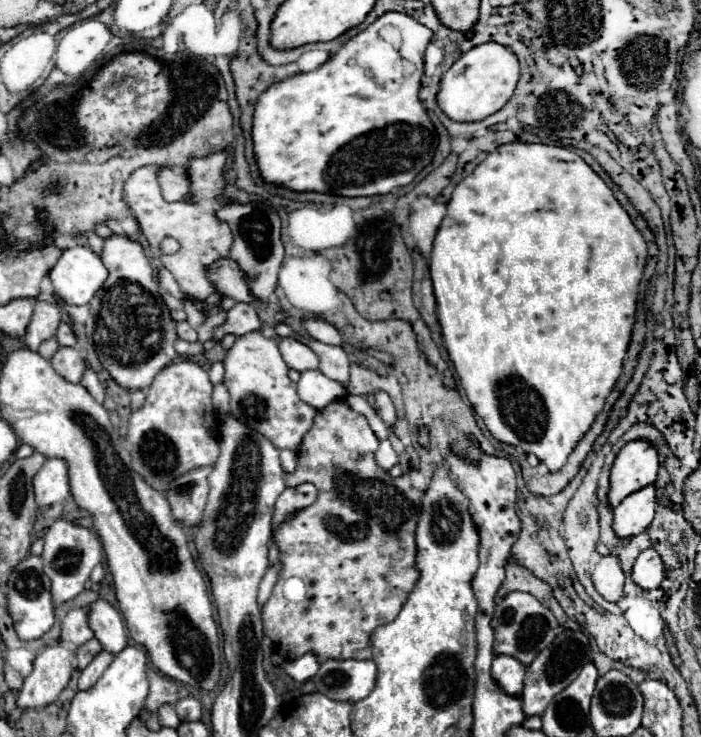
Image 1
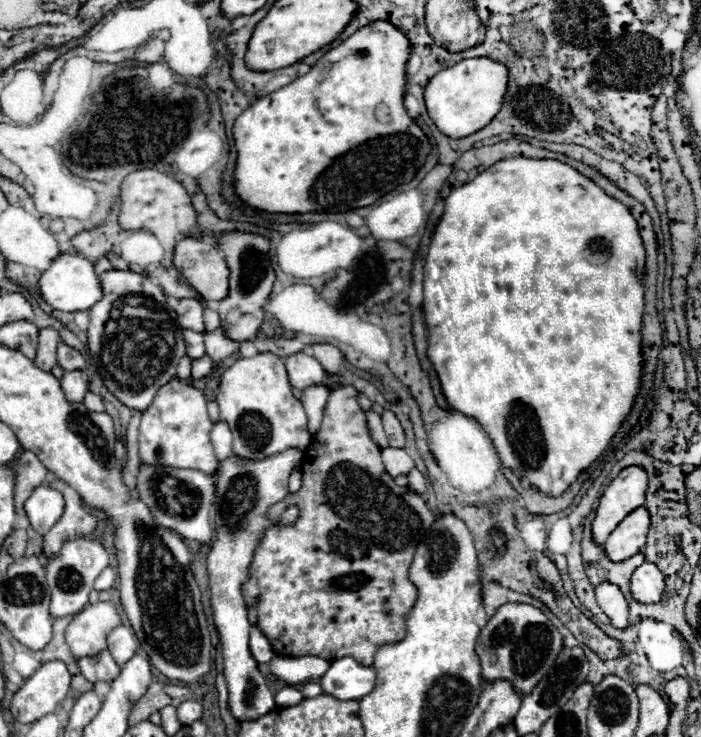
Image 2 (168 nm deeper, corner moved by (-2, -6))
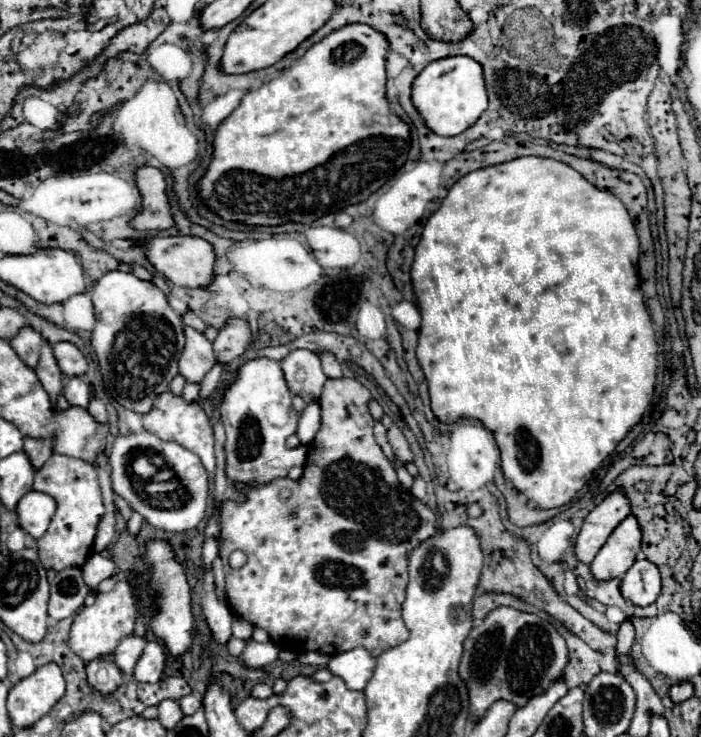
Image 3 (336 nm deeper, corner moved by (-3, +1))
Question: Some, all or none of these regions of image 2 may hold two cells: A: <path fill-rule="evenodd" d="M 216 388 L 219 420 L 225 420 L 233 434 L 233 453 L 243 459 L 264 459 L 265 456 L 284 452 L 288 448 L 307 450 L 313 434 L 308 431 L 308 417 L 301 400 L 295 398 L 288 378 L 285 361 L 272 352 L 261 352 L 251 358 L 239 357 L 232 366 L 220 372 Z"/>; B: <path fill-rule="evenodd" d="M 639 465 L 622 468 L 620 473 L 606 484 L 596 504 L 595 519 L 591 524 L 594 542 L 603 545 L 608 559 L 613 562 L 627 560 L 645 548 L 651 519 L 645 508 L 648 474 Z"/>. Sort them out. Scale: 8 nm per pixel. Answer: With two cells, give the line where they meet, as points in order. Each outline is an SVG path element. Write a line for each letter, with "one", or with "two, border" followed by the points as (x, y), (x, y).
A: one
B: two, border (644, 506), (636, 507), (607, 536), (602, 544)

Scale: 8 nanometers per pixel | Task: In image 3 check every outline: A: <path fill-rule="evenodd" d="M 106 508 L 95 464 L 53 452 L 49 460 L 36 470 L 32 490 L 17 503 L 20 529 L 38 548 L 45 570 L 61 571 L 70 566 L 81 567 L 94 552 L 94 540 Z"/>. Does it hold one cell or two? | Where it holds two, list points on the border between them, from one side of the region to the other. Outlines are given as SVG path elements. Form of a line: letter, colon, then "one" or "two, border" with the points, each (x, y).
A: two, border (32, 490), (45, 492), (55, 503), (54, 513), (48, 522), (44, 535), (33, 541)

